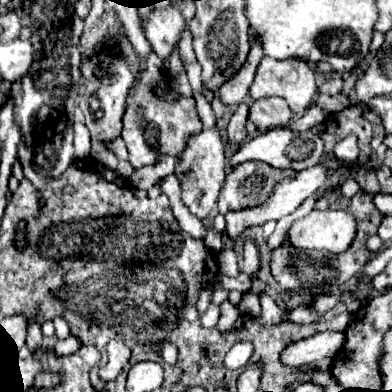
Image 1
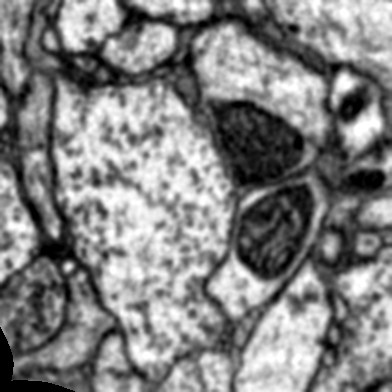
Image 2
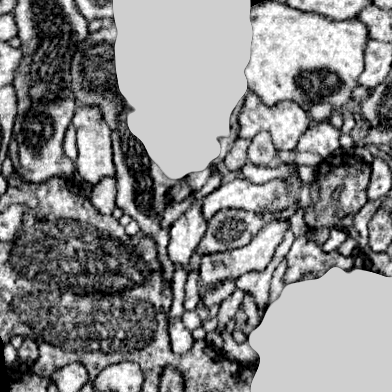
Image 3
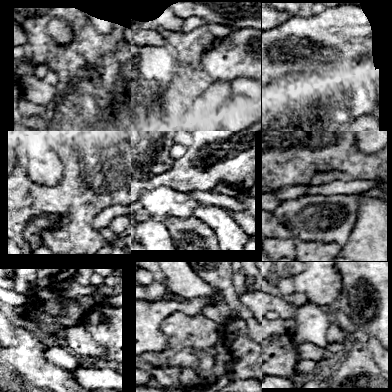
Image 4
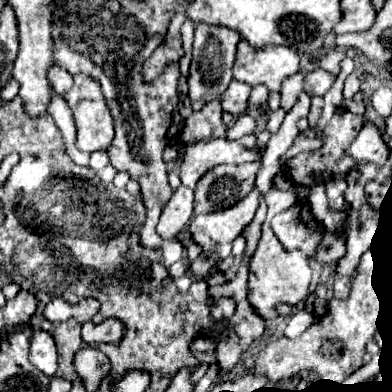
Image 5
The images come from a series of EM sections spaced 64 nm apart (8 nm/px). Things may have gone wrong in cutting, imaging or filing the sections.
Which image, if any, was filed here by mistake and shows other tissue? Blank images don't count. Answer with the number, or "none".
2

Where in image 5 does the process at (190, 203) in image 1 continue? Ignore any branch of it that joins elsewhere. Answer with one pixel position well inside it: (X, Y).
(179, 211)

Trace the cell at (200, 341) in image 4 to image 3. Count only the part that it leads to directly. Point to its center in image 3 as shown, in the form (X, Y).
(306, 258)

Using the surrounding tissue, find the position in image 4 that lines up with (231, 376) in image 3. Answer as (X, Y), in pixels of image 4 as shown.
(53, 294)

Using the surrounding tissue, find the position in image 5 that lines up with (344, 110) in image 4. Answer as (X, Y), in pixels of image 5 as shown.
(110, 2)

